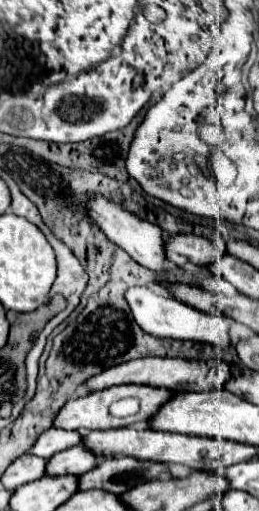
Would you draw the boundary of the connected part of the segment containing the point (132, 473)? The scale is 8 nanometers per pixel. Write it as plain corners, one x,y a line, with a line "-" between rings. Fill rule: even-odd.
109,458
97,468
79,476
79,490
109,490
113,494
125,494
127,490
145,484
155,478
169,476
169,464
143,462
139,458

